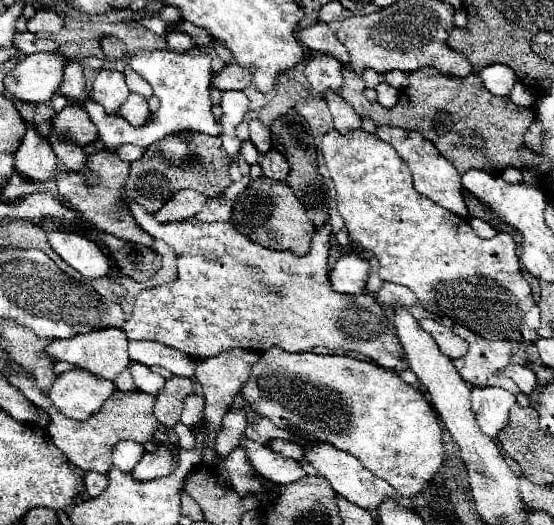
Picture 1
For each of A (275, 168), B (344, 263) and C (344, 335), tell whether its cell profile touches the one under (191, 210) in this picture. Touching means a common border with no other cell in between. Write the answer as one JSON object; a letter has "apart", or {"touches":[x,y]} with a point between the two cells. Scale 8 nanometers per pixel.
{"A":"apart","B":"apart","C":{"touches":[171,221]}}

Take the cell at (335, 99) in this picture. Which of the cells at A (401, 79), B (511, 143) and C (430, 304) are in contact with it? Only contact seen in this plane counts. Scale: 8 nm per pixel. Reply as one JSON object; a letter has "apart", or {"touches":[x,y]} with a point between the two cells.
{"A":"apart","B":{"touches":[348,103]},"C":{"touches":[347,130]}}

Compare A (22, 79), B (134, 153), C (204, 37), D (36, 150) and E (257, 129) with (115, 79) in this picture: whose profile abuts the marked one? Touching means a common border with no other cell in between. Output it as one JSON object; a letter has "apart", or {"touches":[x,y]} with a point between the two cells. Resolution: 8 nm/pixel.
{"A":"apart","B":"apart","C":"apart","D":"apart","E":"apart"}

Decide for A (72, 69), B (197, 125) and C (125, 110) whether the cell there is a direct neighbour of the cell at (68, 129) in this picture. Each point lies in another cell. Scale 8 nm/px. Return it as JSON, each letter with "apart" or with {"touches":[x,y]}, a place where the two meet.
{"A":{"touches":[75,104]},"B":{"touches":[91,121]},"C":"apart"}

